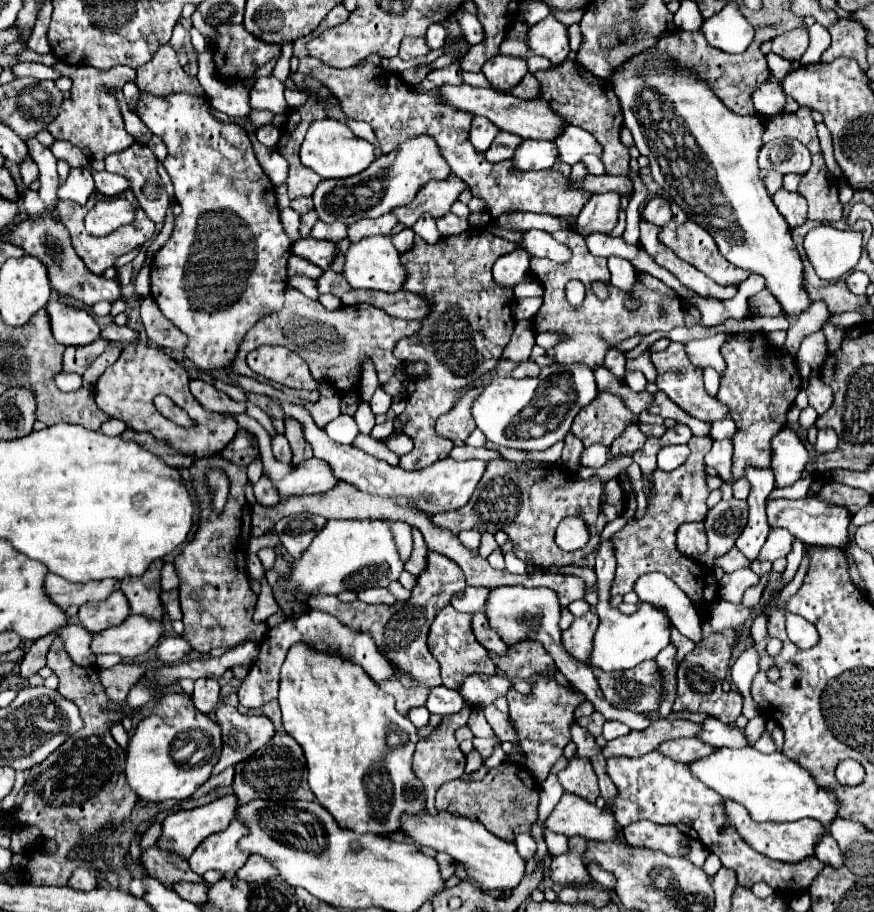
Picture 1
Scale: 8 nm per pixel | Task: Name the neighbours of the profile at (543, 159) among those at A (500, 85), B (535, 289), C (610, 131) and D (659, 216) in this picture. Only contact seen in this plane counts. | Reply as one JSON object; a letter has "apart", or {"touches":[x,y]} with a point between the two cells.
{"A":"apart","B":"apart","C":"apart","D":"apart"}

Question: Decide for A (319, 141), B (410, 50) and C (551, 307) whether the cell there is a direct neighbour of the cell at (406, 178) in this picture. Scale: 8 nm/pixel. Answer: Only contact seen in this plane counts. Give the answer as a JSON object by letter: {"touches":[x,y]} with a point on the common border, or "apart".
{"A":{"touches":[353,175]},"B":"apart","C":"apart"}

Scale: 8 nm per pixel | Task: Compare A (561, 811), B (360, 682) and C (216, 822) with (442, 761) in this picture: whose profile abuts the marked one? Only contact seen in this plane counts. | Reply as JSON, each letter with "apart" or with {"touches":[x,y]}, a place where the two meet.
{"A":"apart","B":{"touches":[415,773]},"C":"apart"}

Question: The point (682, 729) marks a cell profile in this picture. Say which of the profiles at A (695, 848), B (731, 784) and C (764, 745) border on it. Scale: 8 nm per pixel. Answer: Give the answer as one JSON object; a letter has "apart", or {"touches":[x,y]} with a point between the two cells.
{"A":"apart","B":"apart","C":"apart"}

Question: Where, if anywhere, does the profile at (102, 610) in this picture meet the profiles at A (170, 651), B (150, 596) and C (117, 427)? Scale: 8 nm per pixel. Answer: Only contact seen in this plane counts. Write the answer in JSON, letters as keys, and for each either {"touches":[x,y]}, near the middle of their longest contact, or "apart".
{"A":"apart","B":{"touches":[126,599]},"C":"apart"}

